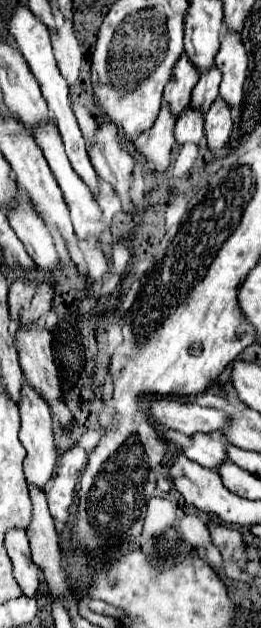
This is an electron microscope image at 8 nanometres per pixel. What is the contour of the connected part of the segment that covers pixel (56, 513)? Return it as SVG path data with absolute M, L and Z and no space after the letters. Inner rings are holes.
M75 442L71 448L67 448L61 454L59 464L57 464L57 472L53 478L53 486L47 494L49 510L51 510L53 518L67 522L69 508L73 504L75 484L77 484L77 478L79 478L85 464L87 464L87 454L85 454L81 442Z

